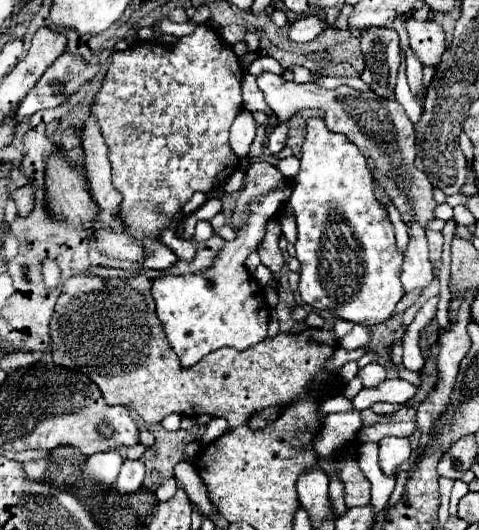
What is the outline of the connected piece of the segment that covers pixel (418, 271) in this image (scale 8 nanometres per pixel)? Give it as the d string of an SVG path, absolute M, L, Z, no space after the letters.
M415 221L409 229L409 243L405 251L405 261L401 265L401 283L405 287L405 293L421 287L425 289L433 279L433 265L429 261L429 249L427 249L427 237L421 225Z

